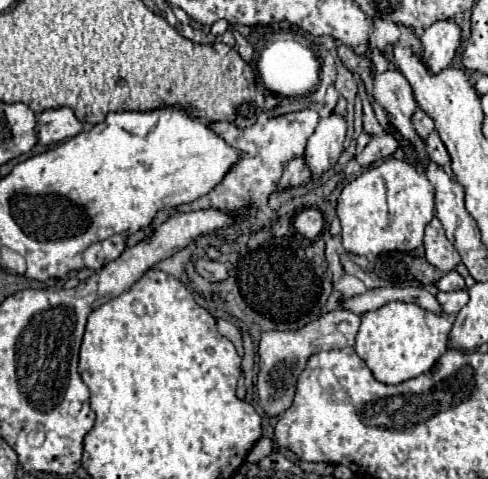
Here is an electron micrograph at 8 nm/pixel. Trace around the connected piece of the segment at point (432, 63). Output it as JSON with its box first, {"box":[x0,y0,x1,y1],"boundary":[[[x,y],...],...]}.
{"box":[423,20,461,72],"boundary":[[[437,20],[431,24],[423,36],[423,62],[431,72],[439,72],[449,66],[455,56],[457,46],[461,44],[461,26],[455,20]]]}

